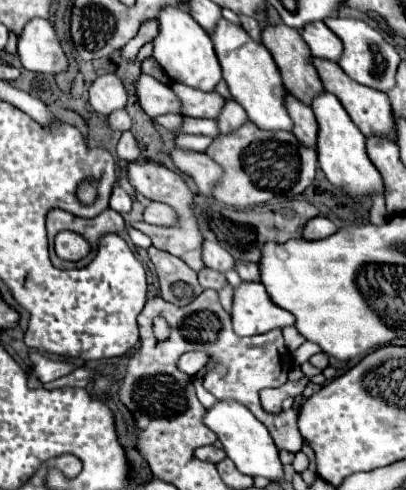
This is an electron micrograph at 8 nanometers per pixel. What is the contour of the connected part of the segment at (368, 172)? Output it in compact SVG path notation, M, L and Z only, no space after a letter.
M321 93L313 101L313 113L319 123L319 137L317 137L317 155L319 165L325 171L327 179L341 191L351 197L369 197L369 195L385 195L383 179L377 167L373 167L367 151L365 151L365 135L355 127L339 99L331 93Z

